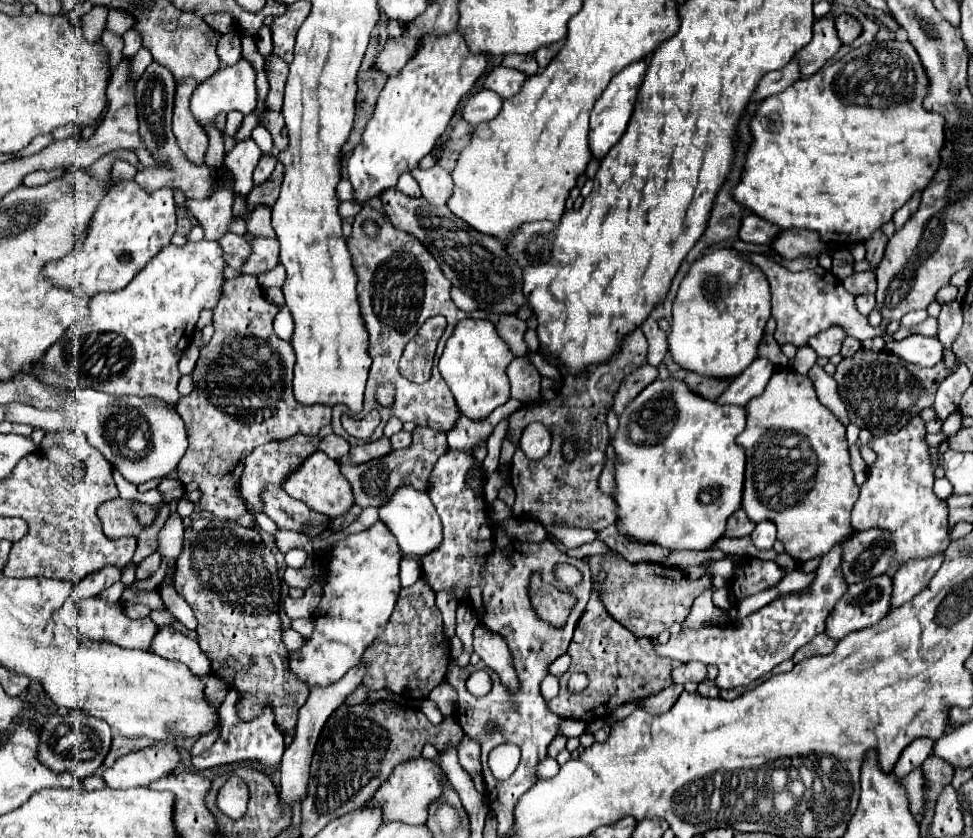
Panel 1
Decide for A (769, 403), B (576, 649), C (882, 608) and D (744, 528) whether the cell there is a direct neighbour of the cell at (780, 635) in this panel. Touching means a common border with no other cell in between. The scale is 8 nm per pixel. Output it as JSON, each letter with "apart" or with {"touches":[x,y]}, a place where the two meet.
{"A":{"touches":[834,545]},"B":{"touches":[662,655]},"C":{"touches":[834,607]},"D":"apart"}

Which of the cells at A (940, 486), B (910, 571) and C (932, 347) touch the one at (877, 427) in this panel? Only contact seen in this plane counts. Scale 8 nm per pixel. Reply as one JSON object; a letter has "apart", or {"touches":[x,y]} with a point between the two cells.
{"A":"apart","B":"apart","C":{"touches":[909,362]}}

